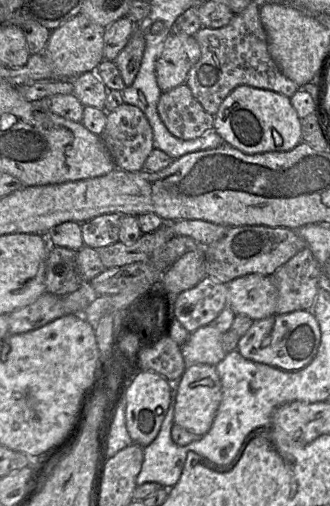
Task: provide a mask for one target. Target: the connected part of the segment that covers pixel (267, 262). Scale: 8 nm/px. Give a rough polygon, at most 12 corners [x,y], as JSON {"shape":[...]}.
{"shape":[[231,227],[203,248],[223,284],[270,276],[305,247],[290,228]]}

